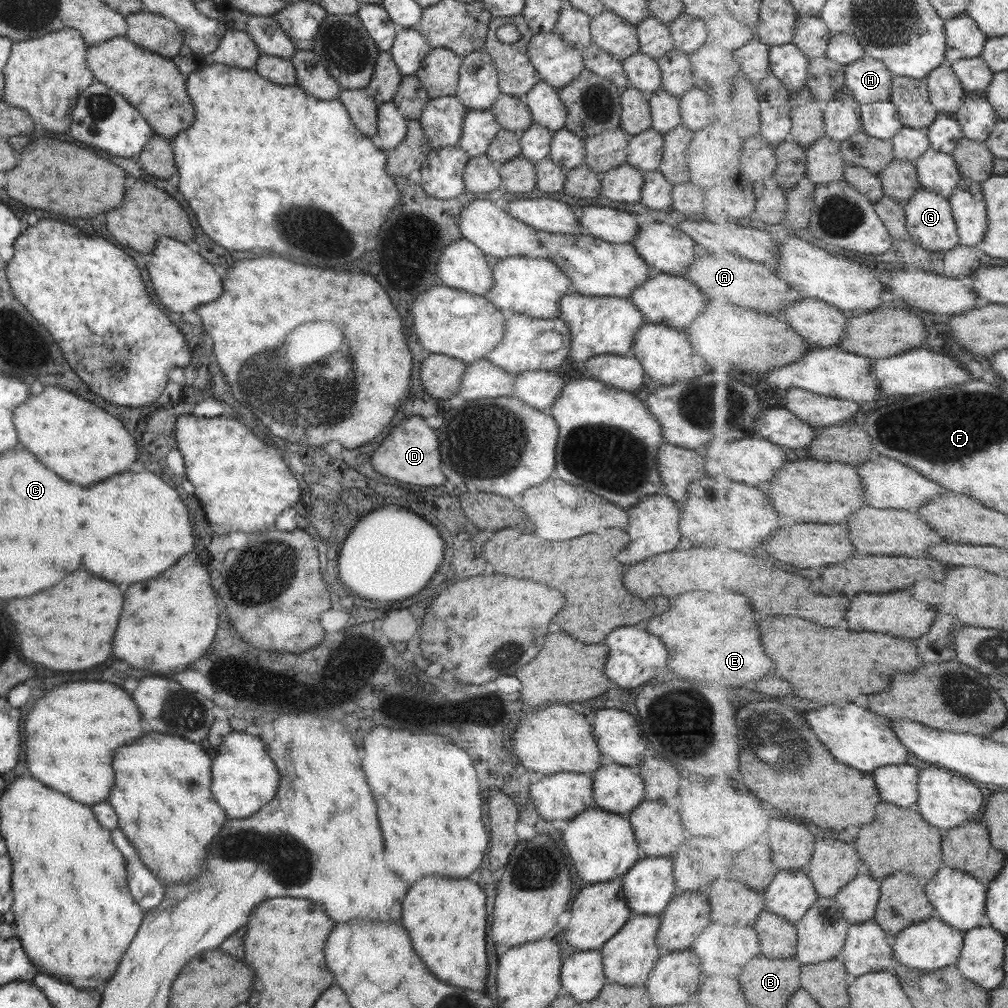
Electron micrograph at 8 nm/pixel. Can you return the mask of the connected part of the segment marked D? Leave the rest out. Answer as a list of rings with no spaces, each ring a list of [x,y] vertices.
[[[419,415],[403,419],[393,432],[385,437],[383,444],[375,450],[371,458],[371,466],[375,472],[407,482],[407,484],[423,484],[423,486],[441,486],[445,482],[445,476],[439,470],[442,460],[439,452],[437,432],[425,426],[425,422]]]

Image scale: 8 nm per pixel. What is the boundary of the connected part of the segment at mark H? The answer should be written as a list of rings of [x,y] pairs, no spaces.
[[[864,57],[846,65],[846,86],[862,105],[891,101],[894,72],[881,60]]]

